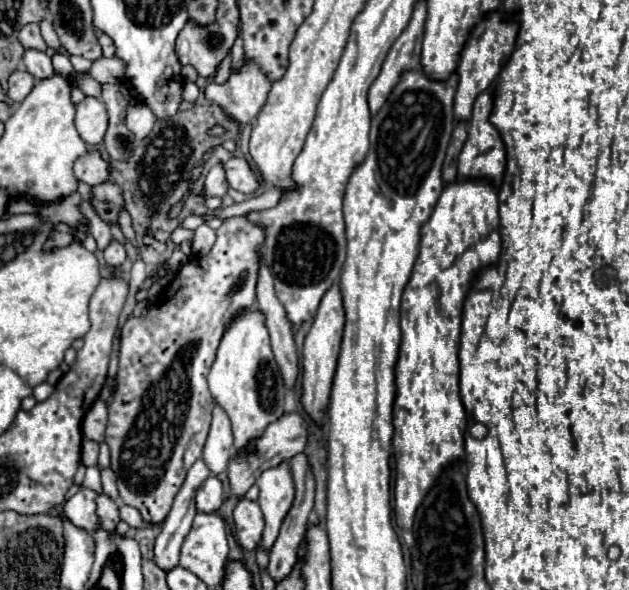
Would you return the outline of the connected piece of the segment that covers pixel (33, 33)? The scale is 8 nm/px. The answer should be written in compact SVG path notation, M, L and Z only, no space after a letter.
M26 24L20 34L18 34L18 40L24 48L36 48L36 50L46 50L46 44L40 36L40 28L38 24Z

